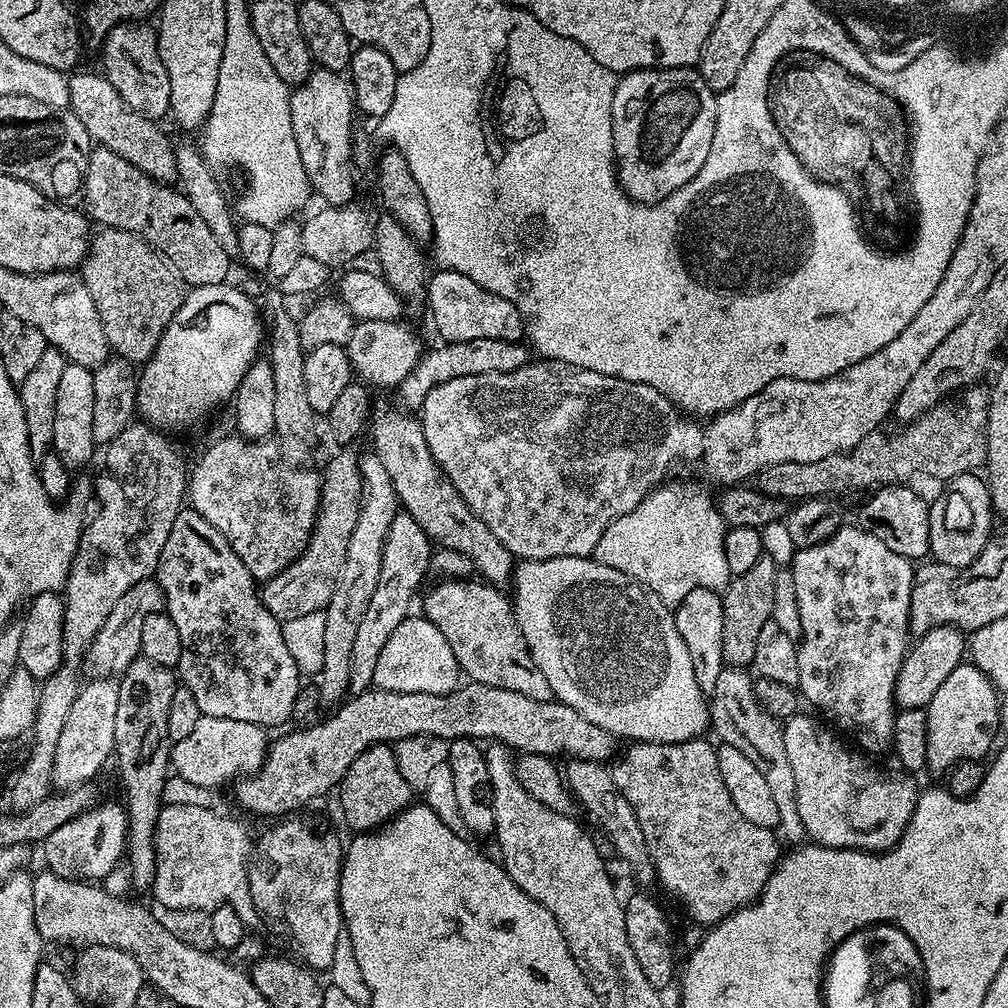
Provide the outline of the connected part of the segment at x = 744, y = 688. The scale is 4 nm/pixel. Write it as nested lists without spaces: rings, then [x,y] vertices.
[[[726,666],[718,674],[718,682],[710,694],[710,728],[712,732],[716,731],[715,739],[720,739],[721,745],[738,750],[746,758],[750,758],[750,762],[754,762],[754,767],[758,769],[758,774],[762,774],[774,797],[774,806],[778,806],[779,835],[783,839],[785,836],[789,845],[796,846],[805,839],[806,833],[798,814],[798,792],[794,782],[794,769],[786,754],[784,729],[781,721],[766,714],[766,710],[758,706],[752,693],[753,677],[746,673],[744,668]]]

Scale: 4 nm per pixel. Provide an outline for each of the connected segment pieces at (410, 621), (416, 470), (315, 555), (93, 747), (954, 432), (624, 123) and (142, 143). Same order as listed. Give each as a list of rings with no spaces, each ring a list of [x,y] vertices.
[[[412,614],[386,639],[377,656],[372,684],[382,690],[443,694],[452,692],[458,686],[461,676],[454,650],[450,650],[450,642],[446,642],[442,630],[425,620],[423,615]]]
[[[399,407],[396,408],[380,408],[377,412],[375,409],[370,416],[370,428],[372,424],[375,459],[380,460],[386,474],[390,474],[397,501],[405,511],[411,513],[433,543],[470,558],[473,569],[478,574],[480,572],[487,583],[493,586],[504,586],[507,581],[509,583],[516,565],[512,552],[502,546],[498,538],[494,537],[493,531],[486,526],[486,522],[482,522],[482,518],[478,518],[474,510],[470,510],[462,494],[458,494],[455,486],[444,477],[444,471],[430,454],[430,446],[426,446],[419,419]]]
[[[340,450],[336,457],[322,468],[320,478],[320,505],[316,511],[316,521],[312,527],[308,545],[299,557],[293,560],[274,578],[265,581],[261,587],[261,600],[276,618],[287,622],[294,617],[327,607],[336,583],[344,568],[346,550],[349,548],[350,534],[358,522],[358,514],[364,494],[362,468],[356,465],[352,450]]]
[[[92,678],[89,679],[88,685],[81,687],[77,691],[76,697],[74,698],[74,706],[70,706],[70,714],[66,714],[66,723],[62,726],[62,734],[58,737],[58,746],[54,749],[54,766],[52,770],[52,782],[51,787],[56,790],[72,790],[77,786],[82,786],[78,784],[84,784],[87,780],[92,780],[95,778],[100,766],[107,760],[109,761],[110,753],[114,749],[114,713],[118,710],[118,690],[120,689],[119,683],[112,678]]]
[[[976,390],[960,394],[965,396],[957,395],[953,404],[941,402],[935,408],[929,408],[893,440],[877,430],[862,438],[862,442],[849,452],[830,454],[830,458],[818,458],[818,462],[778,462],[778,466],[766,466],[755,473],[754,486],[762,494],[799,502],[807,498],[824,498],[830,492],[846,492],[850,488],[875,490],[891,485],[893,481],[908,482],[915,472],[947,482],[955,476],[983,469],[986,462],[988,398],[972,391]]]
[[[695,67],[638,68],[616,81],[612,107],[612,137],[618,161],[618,179],[625,192],[637,202],[656,202],[680,188],[706,162],[716,129],[717,93]]]
[[[76,70],[68,76],[68,85],[70,86],[70,111],[86,126],[88,137],[91,138],[99,147],[106,150],[114,150],[118,158],[126,158],[130,166],[138,166],[142,174],[146,174],[151,180],[158,180],[161,184],[171,185],[177,179],[175,168],[176,149],[173,142],[168,141],[168,136],[159,127],[157,121],[151,120],[149,116],[138,114],[134,109],[126,106],[114,86],[110,86],[107,75],[96,72],[80,72]]]

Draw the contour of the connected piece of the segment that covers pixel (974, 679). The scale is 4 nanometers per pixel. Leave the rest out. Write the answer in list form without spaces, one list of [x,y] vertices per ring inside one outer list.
[[[961,662],[956,667],[954,674],[950,674],[950,678],[946,678],[942,686],[938,686],[938,691],[934,694],[934,698],[930,698],[926,709],[928,717],[923,759],[928,762],[930,771],[944,774],[955,768],[962,760],[980,760],[988,751],[989,753],[993,751],[992,736],[988,732],[995,733],[999,729],[1000,698],[1001,693],[988,681],[986,674],[982,674],[982,670],[976,668],[975,664]]]

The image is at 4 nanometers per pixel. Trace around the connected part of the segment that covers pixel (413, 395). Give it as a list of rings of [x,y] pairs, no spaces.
[[[474,338],[466,342],[444,342],[433,352],[425,351],[418,364],[414,366],[410,374],[403,378],[398,385],[400,392],[399,403],[405,409],[416,410],[424,403],[426,394],[434,390],[442,382],[450,382],[450,378],[462,378],[474,374],[496,374],[498,372],[513,372],[530,363],[530,348],[527,343],[515,340],[499,340],[498,338]]]

